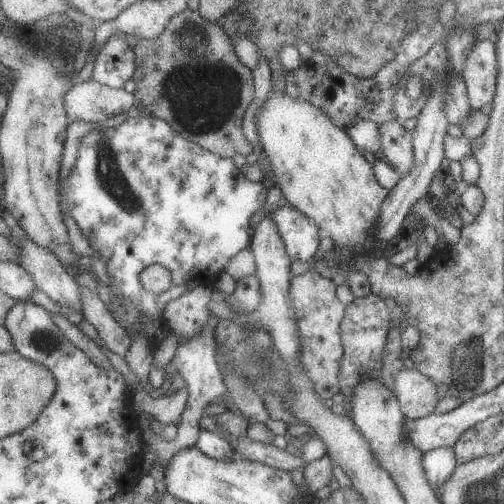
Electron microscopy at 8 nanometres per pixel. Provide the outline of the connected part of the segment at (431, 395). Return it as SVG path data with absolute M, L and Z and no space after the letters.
M406 366L394 374L394 391L405 418L418 420L434 412L442 404L437 398L438 387L426 375Z

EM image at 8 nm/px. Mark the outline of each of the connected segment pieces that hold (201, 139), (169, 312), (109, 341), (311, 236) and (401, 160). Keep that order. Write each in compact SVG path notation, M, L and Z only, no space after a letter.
M187 8L186 10L180 12L180 14L176 14L176 16L172 17L172 20L168 22L164 32L162 32L160 36L156 36L156 38L152 38L150 40L140 39L134 50L136 70L135 74L132 75L132 79L136 82L137 88L133 93L134 96L136 96L136 107L142 115L164 120L164 122L167 122L170 125L170 128L175 130L178 134L180 134L180 136L183 136L186 140L190 140L190 142L198 144L198 146L201 146L204 150L213 152L216 156L226 158L240 154L240 156L246 157L249 154L252 154L254 148L246 139L246 136L244 136L244 132L242 131L242 118L244 118L244 114L254 97L254 77L252 76L251 69L240 62L233 42L228 40L226 32L222 30L219 22L212 23L208 20L204 20L204 18L200 16L199 11Z
M199 286L171 300L162 312L162 319L178 339L196 336L210 322L210 303L214 288Z
M82 286L82 298L84 298L84 314L88 322L96 328L102 344L114 354L124 358L131 345L131 336L127 330L112 316L97 292Z
M288 203L272 212L272 220L293 261L313 258L322 235L312 219Z
M392 120L379 124L380 138L382 138L381 151L388 158L388 162L402 175L406 176L416 160L414 160L414 146L412 131L406 130L402 122Z

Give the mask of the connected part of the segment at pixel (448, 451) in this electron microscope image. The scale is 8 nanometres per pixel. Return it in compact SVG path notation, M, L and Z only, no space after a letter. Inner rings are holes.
M438 447L424 453L422 464L430 486L438 495L438 488L444 484L444 480L448 480L448 476L452 476L458 462L453 447Z

